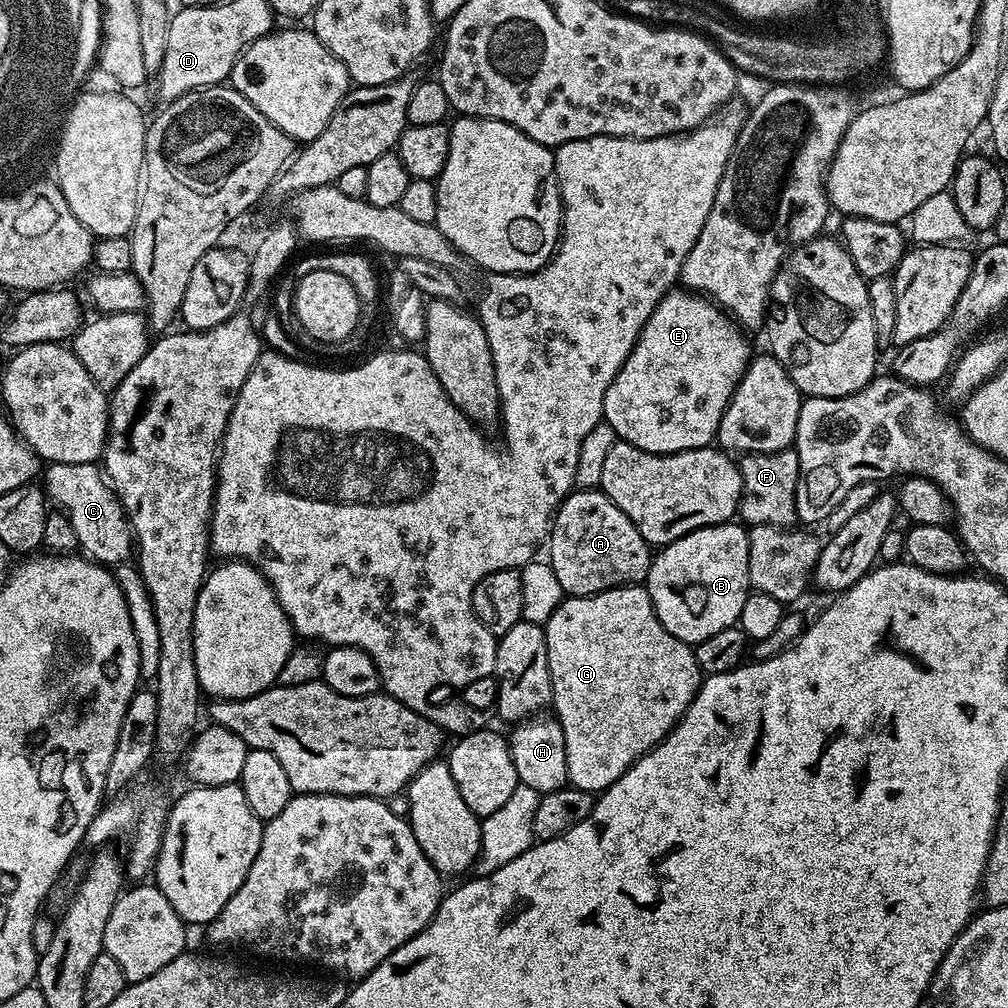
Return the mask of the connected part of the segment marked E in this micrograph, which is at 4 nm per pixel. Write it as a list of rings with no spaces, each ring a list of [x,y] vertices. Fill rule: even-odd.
[[[670,290],[658,302],[646,326],[642,326],[634,350],[630,350],[622,370],[618,370],[604,395],[604,420],[613,433],[643,452],[653,454],[709,447],[716,440],[718,422],[722,422],[722,414],[754,355],[754,349],[744,337],[745,329],[719,304],[694,292],[676,291]]]

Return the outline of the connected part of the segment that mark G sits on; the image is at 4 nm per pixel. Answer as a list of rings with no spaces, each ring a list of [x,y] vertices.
[[[644,586],[611,588],[593,596],[568,596],[560,601],[554,614],[550,614],[543,629],[546,634],[546,650],[548,651],[550,678],[552,679],[551,707],[556,708],[554,716],[560,721],[562,734],[566,738],[568,784],[583,792],[599,794],[609,788],[615,780],[622,778],[622,774],[626,774],[626,770],[630,770],[632,765],[637,764],[651,748],[662,743],[668,737],[669,730],[684,717],[690,702],[694,702],[702,683],[702,673],[693,652],[693,645],[674,638],[674,634],[670,634],[670,630],[666,630],[666,626],[662,626],[662,622],[656,616],[648,589]]]

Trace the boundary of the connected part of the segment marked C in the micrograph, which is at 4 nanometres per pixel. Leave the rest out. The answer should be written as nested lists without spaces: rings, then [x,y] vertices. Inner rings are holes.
[[[49,463],[42,474],[42,486],[47,499],[63,512],[72,525],[77,545],[85,555],[105,566],[127,563],[131,559],[134,537],[128,518],[96,464]]]

